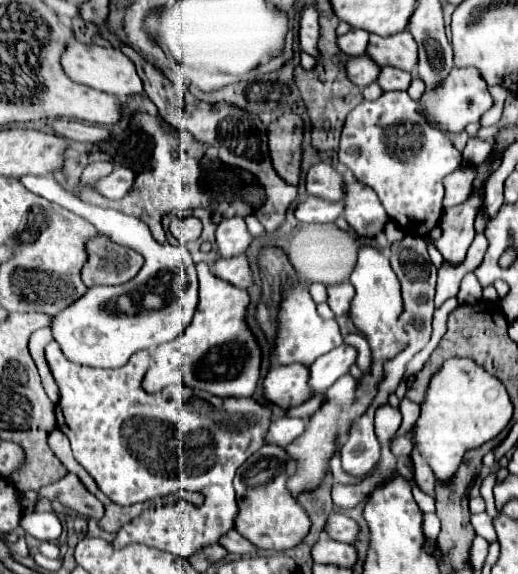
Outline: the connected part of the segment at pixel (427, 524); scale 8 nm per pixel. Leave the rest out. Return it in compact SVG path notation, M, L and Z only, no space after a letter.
M425 515L423 517L423 531L429 541L435 541L439 535L439 519L437 515Z

